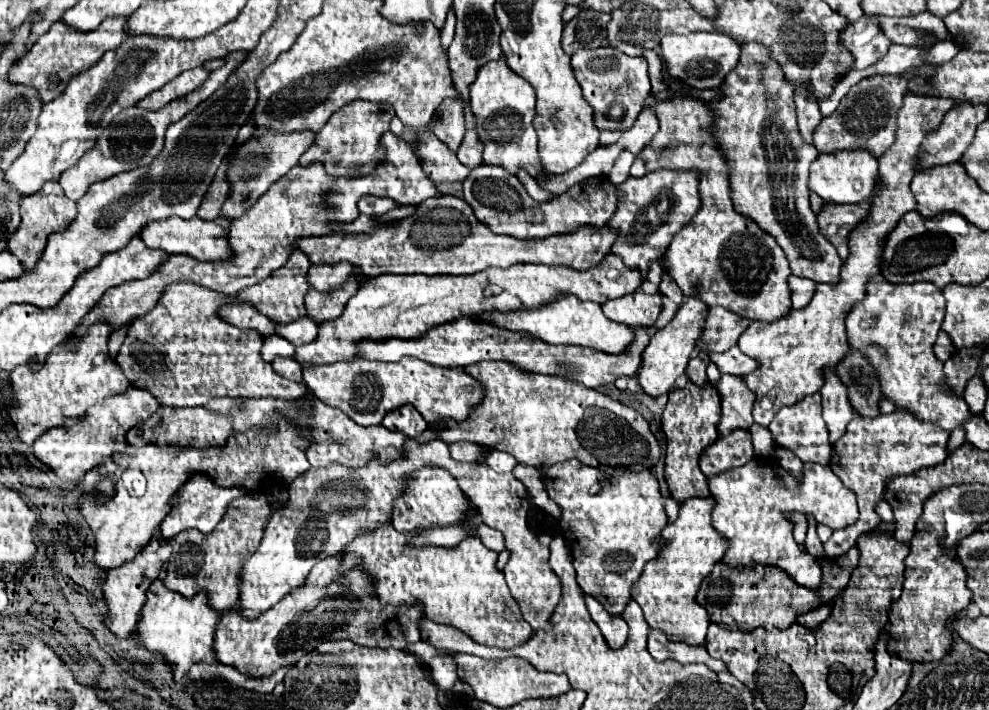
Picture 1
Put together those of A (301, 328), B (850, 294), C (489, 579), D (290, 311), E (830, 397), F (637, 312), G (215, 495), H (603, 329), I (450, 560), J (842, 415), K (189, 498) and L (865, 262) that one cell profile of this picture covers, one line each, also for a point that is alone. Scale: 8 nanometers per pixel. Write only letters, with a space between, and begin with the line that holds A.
A
B L
C I
D
E J
F
G K
H

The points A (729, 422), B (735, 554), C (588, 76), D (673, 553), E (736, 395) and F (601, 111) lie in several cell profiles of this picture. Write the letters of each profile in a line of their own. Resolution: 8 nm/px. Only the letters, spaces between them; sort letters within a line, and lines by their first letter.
A E
B
C F
D

